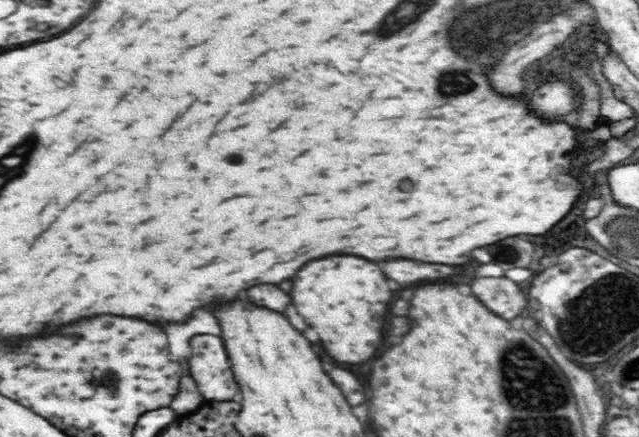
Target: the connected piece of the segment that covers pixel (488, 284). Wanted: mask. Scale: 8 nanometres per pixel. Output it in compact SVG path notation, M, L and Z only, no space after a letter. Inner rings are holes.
M477 278L473 282L473 294L505 320L517 316L527 304L525 294L509 278Z

